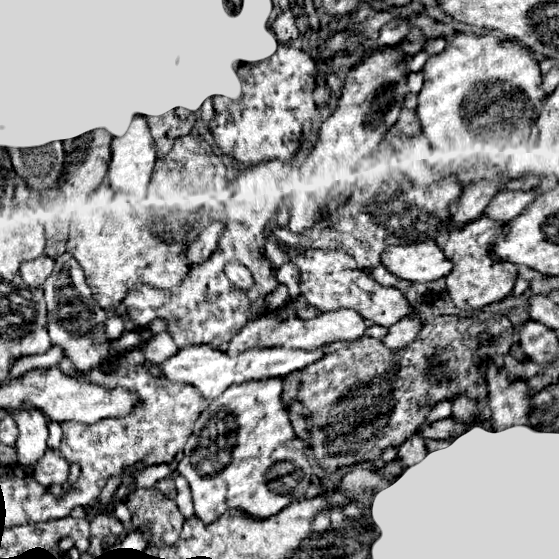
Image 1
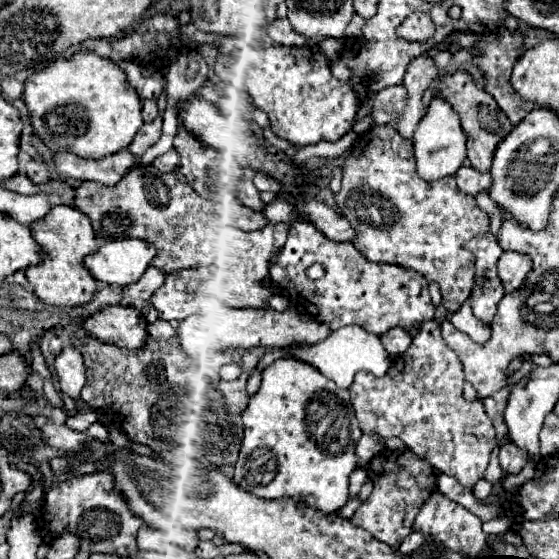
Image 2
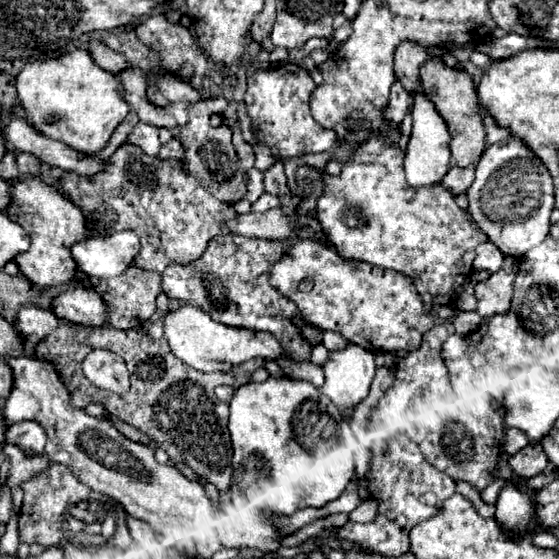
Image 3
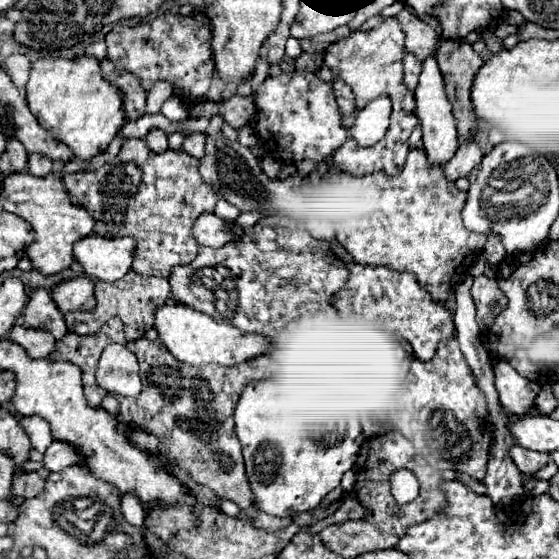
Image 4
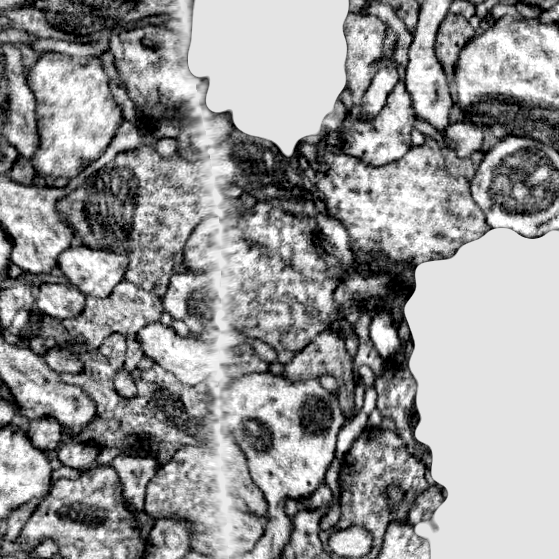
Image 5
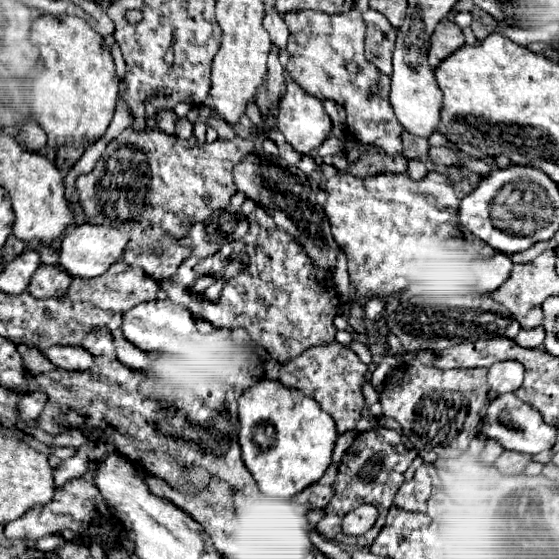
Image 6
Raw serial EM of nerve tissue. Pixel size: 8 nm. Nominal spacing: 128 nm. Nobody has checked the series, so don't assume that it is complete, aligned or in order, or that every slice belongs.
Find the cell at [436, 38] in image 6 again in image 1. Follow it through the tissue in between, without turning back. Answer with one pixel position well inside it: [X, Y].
[87, 145]

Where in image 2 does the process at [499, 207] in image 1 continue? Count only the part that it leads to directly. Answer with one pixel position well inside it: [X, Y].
[25, 210]

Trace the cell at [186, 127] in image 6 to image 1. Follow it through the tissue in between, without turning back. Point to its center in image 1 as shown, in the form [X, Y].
[407, 123]

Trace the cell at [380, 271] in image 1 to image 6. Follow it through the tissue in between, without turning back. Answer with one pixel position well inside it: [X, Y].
[60, 321]

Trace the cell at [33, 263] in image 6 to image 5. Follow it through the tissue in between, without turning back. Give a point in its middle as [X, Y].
[15, 304]

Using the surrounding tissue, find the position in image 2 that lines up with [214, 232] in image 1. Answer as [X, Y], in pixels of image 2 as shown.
[340, 230]

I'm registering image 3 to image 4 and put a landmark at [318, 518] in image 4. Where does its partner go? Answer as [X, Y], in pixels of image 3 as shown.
[325, 513]

